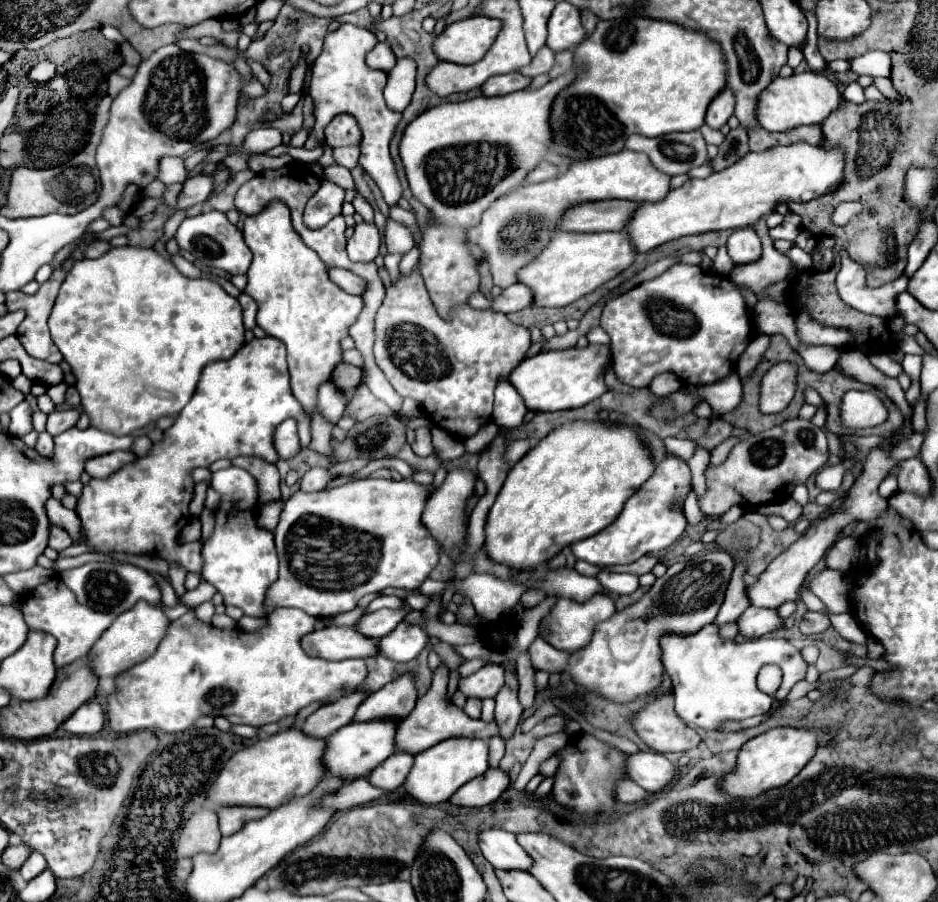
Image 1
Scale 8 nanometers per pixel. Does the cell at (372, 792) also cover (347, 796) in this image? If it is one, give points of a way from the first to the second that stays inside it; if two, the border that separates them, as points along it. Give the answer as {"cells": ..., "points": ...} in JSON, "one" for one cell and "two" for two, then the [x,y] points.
{"cells":"one","points":[[360,794]]}

